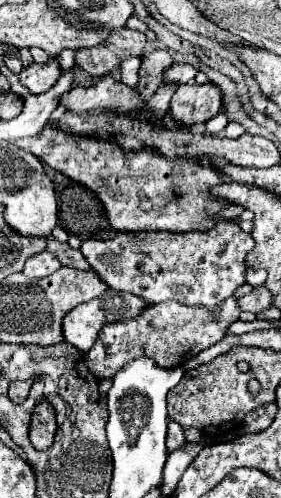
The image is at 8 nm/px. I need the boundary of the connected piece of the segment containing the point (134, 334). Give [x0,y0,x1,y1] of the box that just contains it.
[86,297,240,379]

